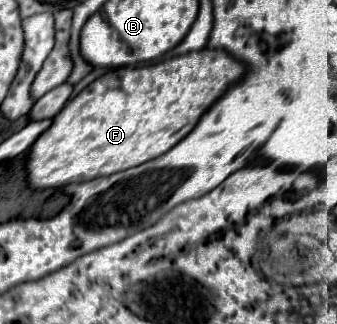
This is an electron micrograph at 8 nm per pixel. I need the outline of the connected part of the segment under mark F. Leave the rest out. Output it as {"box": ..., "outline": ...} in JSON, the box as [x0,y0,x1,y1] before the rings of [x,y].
{"box":[27,48,245,190],"outline":[[[203,48],[195,54],[177,56],[145,68],[111,70],[89,84],[81,94],[71,98],[67,106],[53,118],[53,124],[35,140],[27,158],[27,180],[35,190],[63,188],[73,182],[87,182],[99,176],[111,176],[149,162],[171,150],[183,136],[187,136],[207,108],[241,76],[245,64],[235,60],[225,50]]]}

